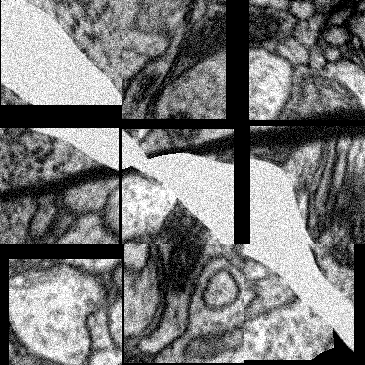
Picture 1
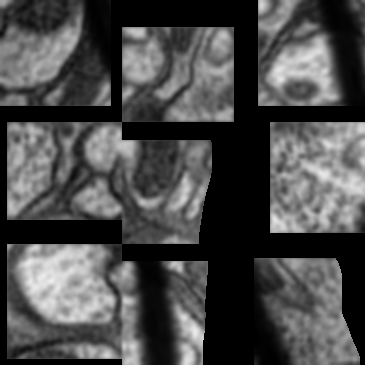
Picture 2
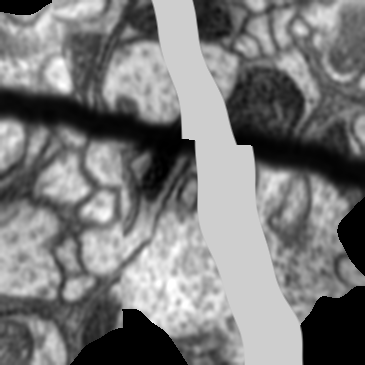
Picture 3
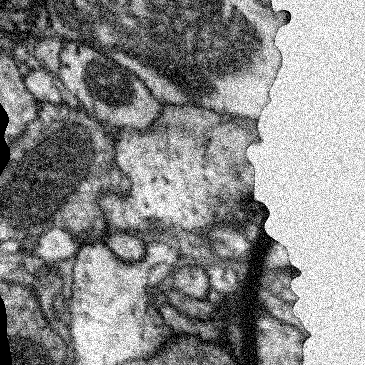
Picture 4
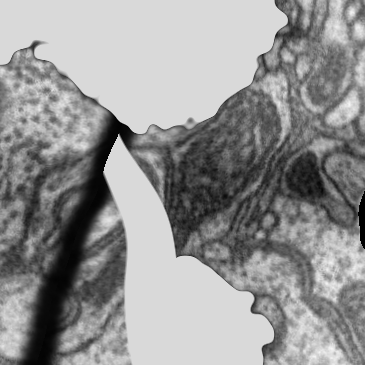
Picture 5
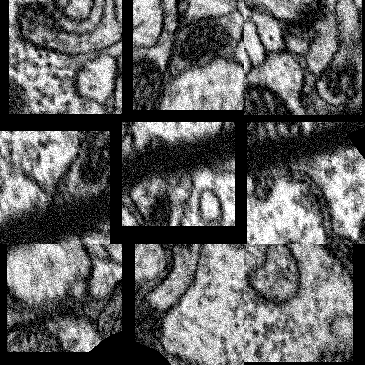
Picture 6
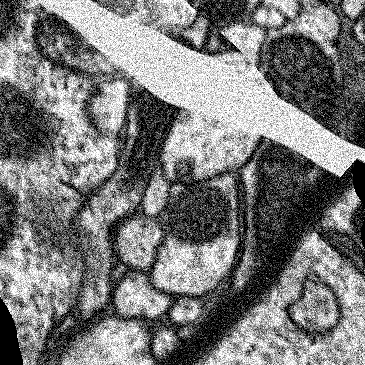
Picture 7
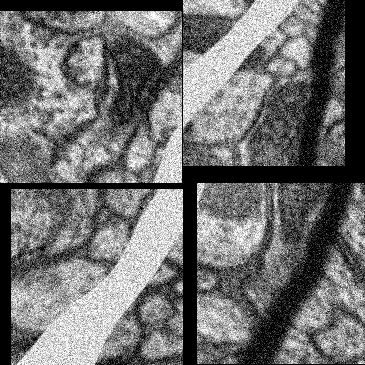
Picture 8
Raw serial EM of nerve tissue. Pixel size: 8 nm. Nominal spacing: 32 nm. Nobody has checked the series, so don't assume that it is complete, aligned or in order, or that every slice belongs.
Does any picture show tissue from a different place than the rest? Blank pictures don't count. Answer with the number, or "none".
4

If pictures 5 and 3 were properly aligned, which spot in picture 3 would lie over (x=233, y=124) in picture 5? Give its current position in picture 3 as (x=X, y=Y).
(x=250, y=100)

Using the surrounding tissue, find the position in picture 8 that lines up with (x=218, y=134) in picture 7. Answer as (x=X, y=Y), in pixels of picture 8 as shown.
(x=221, y=107)

